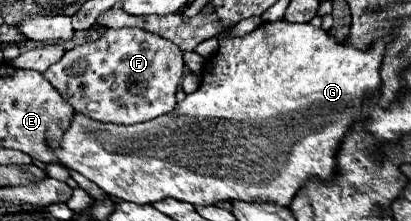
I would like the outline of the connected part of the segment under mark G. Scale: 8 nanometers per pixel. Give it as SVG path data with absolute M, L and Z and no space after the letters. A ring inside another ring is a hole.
M275 21L275 23L263 23L259 25L255 31L243 35L243 37L229 37L225 39L225 33L229 29L223 29L221 33L217 33L219 39L219 51L207 61L205 71L203 71L203 81L199 85L199 89L191 95L187 95L181 103L177 103L177 107L159 117L157 119L157 131L153 133L153 121L149 123L139 123L139 125L111 125L111 123L97 123L81 113L73 113L71 117L71 125L65 131L65 137L61 137L61 141L49 141L49 147L55 149L55 157L57 161L67 167L73 169L81 175L85 175L89 181L93 181L95 185L99 185L109 197L121 199L121 201L129 201L129 203L137 203L137 205L151 205L163 199L177 199L177 201L185 201L191 205L215 205L219 201L273 201L275 205L289 205L293 195L297 193L297 189L313 175L313 177L321 177L325 181L331 181L335 171L337 171L337 161L335 161L335 153L339 143L343 141L347 129L351 127L351 123L355 121L357 115L361 115L363 111L363 99L365 95L377 95L381 89L381 77L379 77L379 67L381 67L381 57L385 53L385 45L391 41L391 37L383 37L379 41L373 43L373 47L369 51L359 51L353 49L351 45L343 45L337 43L331 35L325 35L321 27L313 27L311 23L287 23L287 21ZM179 117L193 117L197 123L173 123L173 119ZM239 129L239 135L247 135L251 137L251 141L247 143L247 147L233 147L235 143L235 133Z

